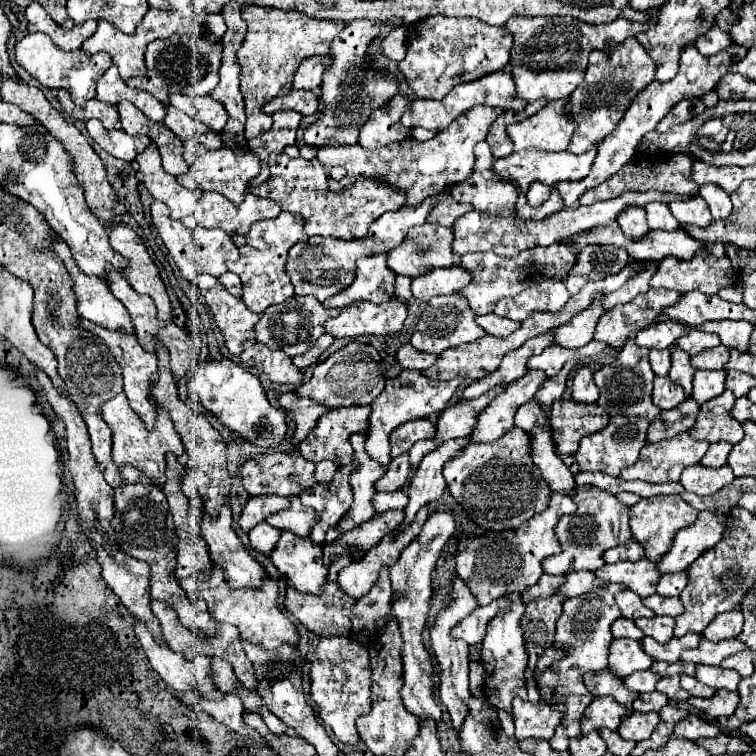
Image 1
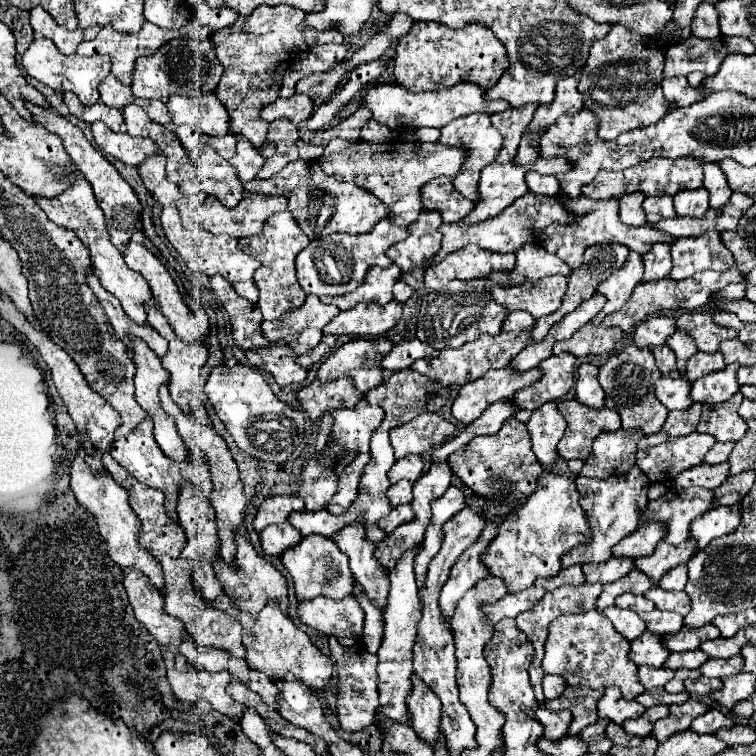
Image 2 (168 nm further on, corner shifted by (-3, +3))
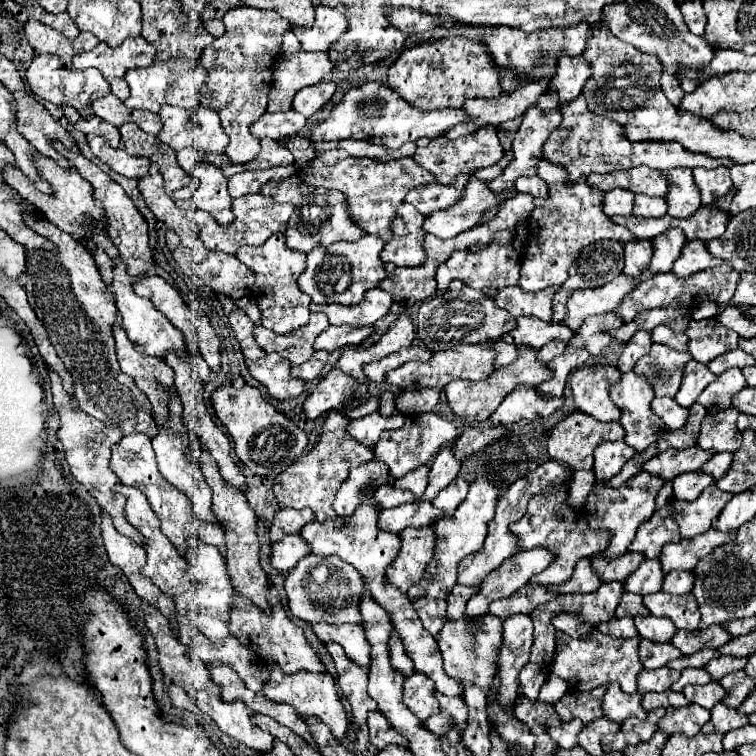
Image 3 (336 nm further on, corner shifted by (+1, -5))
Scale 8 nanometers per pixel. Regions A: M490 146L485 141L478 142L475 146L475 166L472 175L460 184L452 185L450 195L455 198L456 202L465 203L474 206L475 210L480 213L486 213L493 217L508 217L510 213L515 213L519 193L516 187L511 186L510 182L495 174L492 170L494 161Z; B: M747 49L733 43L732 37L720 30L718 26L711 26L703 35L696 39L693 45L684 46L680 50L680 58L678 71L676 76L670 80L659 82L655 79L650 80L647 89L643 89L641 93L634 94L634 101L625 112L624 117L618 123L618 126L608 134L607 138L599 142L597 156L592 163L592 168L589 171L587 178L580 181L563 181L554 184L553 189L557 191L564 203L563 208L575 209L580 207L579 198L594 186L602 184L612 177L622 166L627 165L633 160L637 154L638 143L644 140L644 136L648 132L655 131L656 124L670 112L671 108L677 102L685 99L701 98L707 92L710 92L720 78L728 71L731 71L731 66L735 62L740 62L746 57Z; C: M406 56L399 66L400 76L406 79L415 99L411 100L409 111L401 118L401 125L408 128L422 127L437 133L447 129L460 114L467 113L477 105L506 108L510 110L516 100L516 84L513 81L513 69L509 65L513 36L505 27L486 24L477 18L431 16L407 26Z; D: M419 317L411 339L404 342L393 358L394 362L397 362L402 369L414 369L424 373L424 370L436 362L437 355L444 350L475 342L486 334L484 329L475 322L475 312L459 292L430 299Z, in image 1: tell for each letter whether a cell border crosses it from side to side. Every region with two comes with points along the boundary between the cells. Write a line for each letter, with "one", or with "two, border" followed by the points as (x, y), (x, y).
A: one
B: two, border (732, 43), (707, 57), (692, 45)
C: two, border (508, 65), (487, 73), (478, 79), (457, 84), (439, 99), (416, 97)
D: two, border (406, 341), (416, 349), (436, 355)

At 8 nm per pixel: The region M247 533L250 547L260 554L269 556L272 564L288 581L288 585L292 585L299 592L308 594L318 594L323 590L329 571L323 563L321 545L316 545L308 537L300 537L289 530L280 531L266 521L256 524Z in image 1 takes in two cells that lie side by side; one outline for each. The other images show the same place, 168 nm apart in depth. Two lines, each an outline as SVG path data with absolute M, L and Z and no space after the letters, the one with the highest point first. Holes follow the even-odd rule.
M263 521L256 524L247 533L248 540L250 540L250 547L260 554L269 556L276 546L276 542L279 542L281 531Z
M289 530L281 531L279 542L269 557L288 585L299 592L318 594L323 590L328 567L323 563L322 546L308 537L300 537Z

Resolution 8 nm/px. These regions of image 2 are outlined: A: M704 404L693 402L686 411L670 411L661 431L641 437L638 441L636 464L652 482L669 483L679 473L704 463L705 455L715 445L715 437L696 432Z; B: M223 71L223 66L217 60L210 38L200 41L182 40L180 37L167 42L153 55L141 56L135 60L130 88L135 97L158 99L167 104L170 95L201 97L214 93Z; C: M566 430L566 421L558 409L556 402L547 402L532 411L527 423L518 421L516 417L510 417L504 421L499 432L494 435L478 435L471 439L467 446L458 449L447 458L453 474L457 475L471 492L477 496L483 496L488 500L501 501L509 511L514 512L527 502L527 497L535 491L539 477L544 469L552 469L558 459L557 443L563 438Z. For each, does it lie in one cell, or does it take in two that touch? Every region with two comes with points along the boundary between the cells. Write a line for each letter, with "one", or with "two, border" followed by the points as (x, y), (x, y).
A: two, border (695, 432), (690, 432), (684, 436), (678, 436), (660, 444), (638, 450)
B: one
C: two, border (525, 423), (524, 425), (530, 437), (532, 452), (545, 468)

